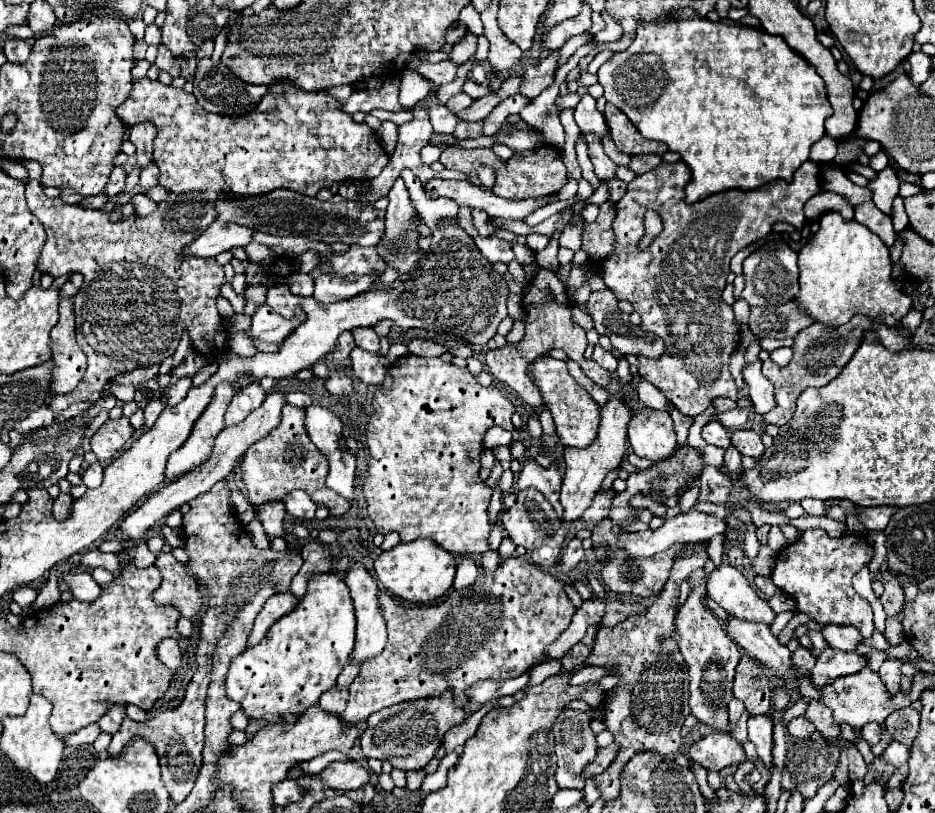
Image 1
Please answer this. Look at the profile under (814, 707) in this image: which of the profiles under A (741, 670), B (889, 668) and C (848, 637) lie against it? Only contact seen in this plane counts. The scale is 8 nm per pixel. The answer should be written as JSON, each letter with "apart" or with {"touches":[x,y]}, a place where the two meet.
{"A":"apart","B":"apart","C":"apart"}

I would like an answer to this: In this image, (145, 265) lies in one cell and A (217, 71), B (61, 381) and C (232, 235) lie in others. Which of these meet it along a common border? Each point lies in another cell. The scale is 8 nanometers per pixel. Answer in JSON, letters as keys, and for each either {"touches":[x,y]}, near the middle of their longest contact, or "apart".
{"A":{"touches":[226,115]},"B":{"touches":[79,347]},"C":{"touches":[194,255]}}

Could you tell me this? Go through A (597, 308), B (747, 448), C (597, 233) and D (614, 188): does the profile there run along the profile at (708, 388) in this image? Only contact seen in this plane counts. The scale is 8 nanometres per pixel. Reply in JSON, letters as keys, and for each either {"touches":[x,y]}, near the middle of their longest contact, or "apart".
{"A":{"touches":[656,336]},"B":"apart","C":{"touches":[614,236]},"D":{"touches":[623,194]}}

